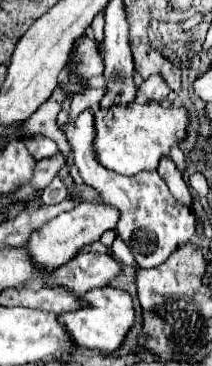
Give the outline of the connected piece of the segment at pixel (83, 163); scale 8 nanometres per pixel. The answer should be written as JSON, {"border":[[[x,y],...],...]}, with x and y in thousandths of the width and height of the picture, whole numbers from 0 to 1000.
{"border":[[[425,301],[377,306],[349,339],[302,344],[302,361],[349,404],[349,445],[387,492],[472,525],[462,536],[472,552],[566,568],[575,590],[547,617],[547,634],[585,656],[585,667],[623,683],[632,705],[670,732],[726,732],[764,721],[830,678],[896,661],[896,650],[915,645],[915,585],[877,563],[811,546],[811,530],[792,525],[792,514],[774,514],[774,492],[755,492],[745,470],[660,470],[642,481],[575,481],[472,448],[472,437],[443,421],[453,350],[443,311]]]}

